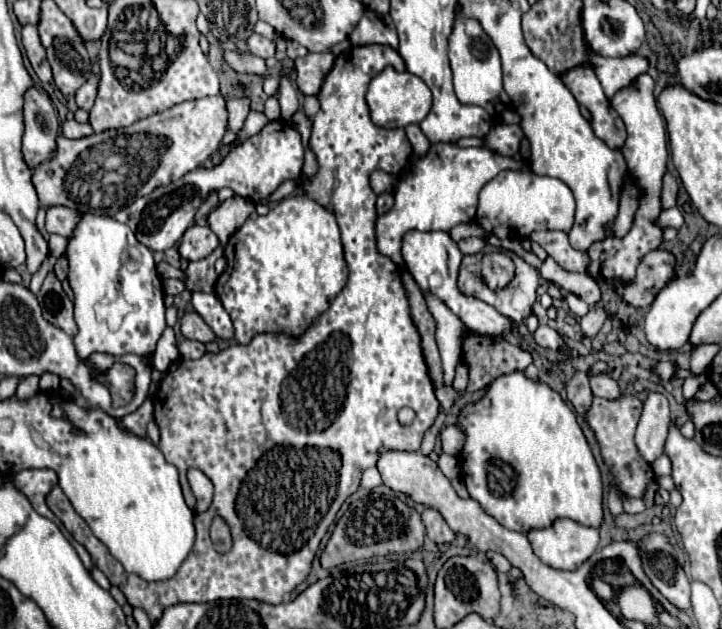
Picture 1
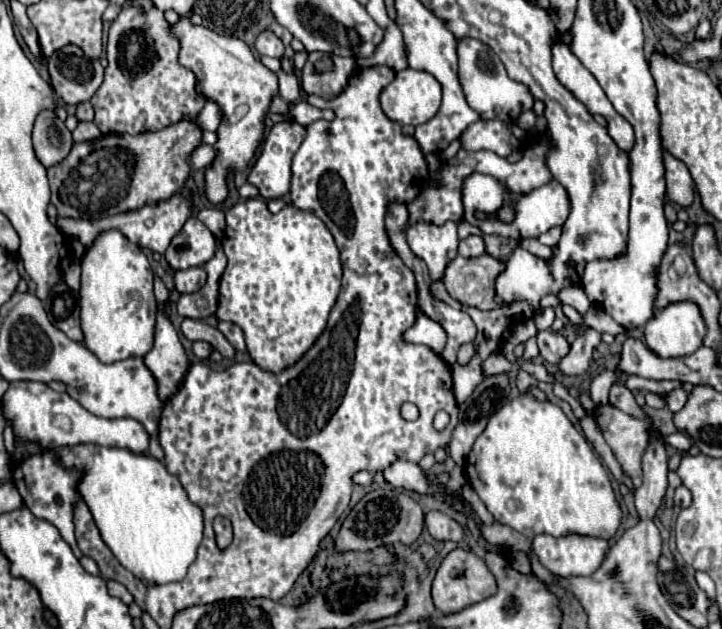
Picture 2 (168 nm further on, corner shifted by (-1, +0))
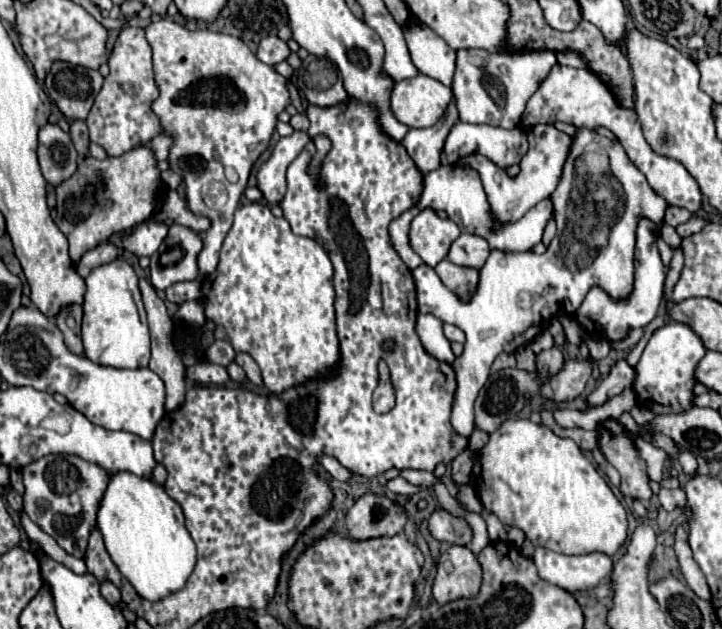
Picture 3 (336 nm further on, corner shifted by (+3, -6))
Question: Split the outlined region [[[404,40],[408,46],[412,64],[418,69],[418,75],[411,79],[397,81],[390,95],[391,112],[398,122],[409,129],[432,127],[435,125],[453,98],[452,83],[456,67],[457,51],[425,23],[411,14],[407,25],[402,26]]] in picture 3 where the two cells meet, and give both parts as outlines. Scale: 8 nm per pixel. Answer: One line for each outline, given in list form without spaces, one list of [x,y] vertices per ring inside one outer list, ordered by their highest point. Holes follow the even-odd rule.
[[[411,14],[407,25],[402,26],[412,64],[416,69],[446,87],[451,87],[456,67],[457,51],[425,23]]]
[[[419,72],[411,79],[395,82],[389,102],[396,120],[409,129],[415,129],[435,125],[451,98],[451,87]]]

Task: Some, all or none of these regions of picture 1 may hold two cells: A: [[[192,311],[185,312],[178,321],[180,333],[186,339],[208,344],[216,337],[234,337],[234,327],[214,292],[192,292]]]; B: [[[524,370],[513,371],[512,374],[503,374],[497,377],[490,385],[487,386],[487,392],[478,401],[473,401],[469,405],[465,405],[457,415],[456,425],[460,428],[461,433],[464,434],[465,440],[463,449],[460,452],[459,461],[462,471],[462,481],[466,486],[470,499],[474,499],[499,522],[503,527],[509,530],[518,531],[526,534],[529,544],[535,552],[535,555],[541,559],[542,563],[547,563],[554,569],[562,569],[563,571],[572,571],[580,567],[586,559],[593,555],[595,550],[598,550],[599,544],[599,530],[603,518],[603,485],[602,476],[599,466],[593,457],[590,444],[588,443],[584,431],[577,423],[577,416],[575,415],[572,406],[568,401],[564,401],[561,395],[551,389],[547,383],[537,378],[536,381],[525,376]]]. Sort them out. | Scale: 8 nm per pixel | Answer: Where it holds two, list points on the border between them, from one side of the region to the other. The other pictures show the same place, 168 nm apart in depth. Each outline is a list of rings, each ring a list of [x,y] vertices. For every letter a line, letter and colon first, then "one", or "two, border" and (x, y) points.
A: two, border (192, 311), (195, 311), (203, 319), (216, 336)
B: two, border (597, 528), (570, 518), (557, 517), (547, 526), (531, 528), (526, 534)

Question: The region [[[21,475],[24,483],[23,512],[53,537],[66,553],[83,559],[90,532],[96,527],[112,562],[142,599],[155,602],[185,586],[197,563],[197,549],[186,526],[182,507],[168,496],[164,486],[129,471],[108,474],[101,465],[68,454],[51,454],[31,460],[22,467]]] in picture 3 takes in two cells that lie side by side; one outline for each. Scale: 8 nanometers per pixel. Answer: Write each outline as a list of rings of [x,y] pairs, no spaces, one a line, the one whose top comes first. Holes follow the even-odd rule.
[[[51,454],[31,460],[22,467],[21,475],[24,483],[23,512],[42,531],[53,537],[66,553],[83,559],[90,532],[97,526],[98,506],[110,474],[101,465],[86,461],[82,457]]]
[[[129,471],[111,473],[99,502],[96,524],[112,562],[142,599],[155,602],[181,591],[185,586],[197,563],[197,549],[186,526],[182,507],[168,496],[164,486],[149,477],[139,477]]]

